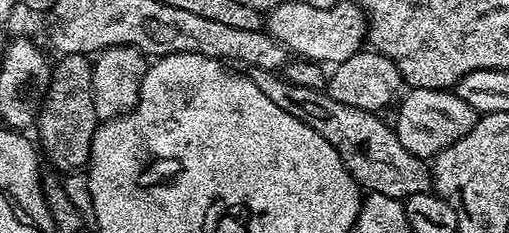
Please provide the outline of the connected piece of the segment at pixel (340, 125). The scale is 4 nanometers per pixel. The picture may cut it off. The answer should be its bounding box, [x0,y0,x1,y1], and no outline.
[251,69,433,200]

